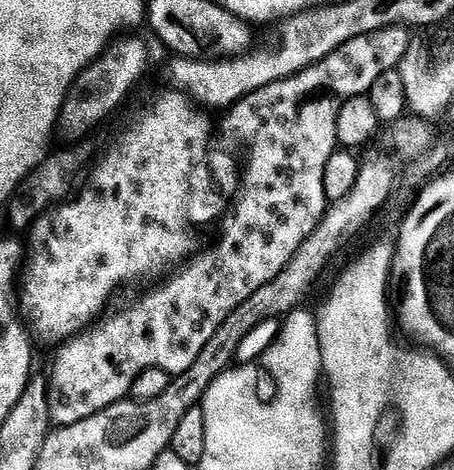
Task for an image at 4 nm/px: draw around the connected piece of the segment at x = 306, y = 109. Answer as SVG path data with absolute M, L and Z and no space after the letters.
M397 26L356 37L338 46L328 57L309 68L258 89L232 105L223 117L223 135L244 142L252 151L252 164L249 165L247 179L238 198L238 214L230 222L223 221L224 233L220 236L217 248L198 253L161 288L146 293L129 308L118 309L113 316L105 315L97 319L87 330L71 337L72 341L61 350L56 360L56 384L64 399L64 404L57 403L51 409L51 417L57 425L85 420L125 399L131 393L138 374L151 368L162 370L172 378L182 376L197 361L198 354L210 345L210 340L227 319L251 295L282 273L283 268L298 253L299 247L314 234L330 204L324 189L324 175L326 162L330 162L333 152L338 148L338 110L342 110L350 98L367 94L370 86L374 86L382 74L400 67L403 56L414 43L414 37L408 32L411 31L407 27Z

